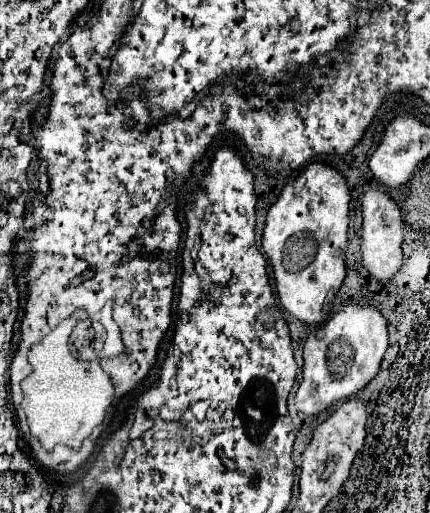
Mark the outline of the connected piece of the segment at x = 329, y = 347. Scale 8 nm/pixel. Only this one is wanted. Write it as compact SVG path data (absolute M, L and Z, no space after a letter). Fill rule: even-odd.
M347 301L337 315L333 315L327 323L313 329L305 341L303 381L295 395L297 409L305 415L315 417L315 415L327 411L337 401L355 399L371 383L371 379L375 379L375 375L379 373L379 365L381 365L385 351L387 351L387 321L385 321L385 317L375 307L363 307L353 301Z

